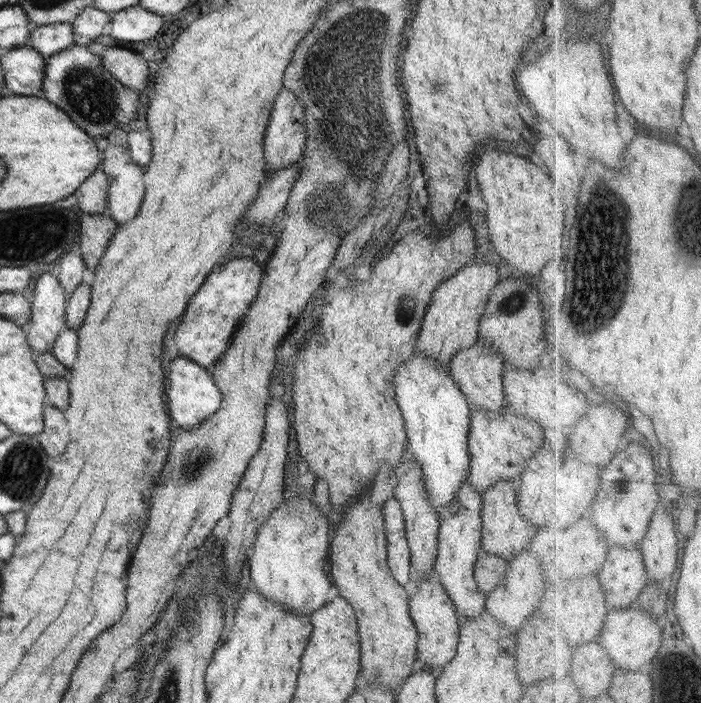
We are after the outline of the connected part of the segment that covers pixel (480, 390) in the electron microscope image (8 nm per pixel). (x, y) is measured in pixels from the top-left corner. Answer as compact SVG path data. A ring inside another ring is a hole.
M476 341L470 347L456 351L450 361L448 371L460 391L466 395L469 404L484 407L488 413L505 412L506 400L503 391L504 355L494 352L485 341Z

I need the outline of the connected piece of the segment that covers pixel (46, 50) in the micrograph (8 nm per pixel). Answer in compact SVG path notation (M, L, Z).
M71 23L35 26L30 33L30 46L42 56L52 56L72 47L75 32Z

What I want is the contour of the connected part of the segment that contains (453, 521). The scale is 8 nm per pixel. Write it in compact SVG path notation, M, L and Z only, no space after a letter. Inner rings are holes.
M466 480L462 481L460 491L456 493L462 509L453 515L447 515L442 519L438 531L437 555L433 568L438 573L438 578L444 589L448 591L452 603L455 605L460 622L475 618L485 610L487 594L478 587L474 579L474 567L482 550L482 517L480 517L480 508L482 508L482 493L472 487L472 483Z

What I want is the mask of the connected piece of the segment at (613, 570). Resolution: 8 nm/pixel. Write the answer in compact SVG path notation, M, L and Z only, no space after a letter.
M641 546L612 548L608 564L600 573L600 580L604 585L604 591L608 593L609 605L612 610L625 610L626 606L630 608L639 603L644 589L652 582Z

